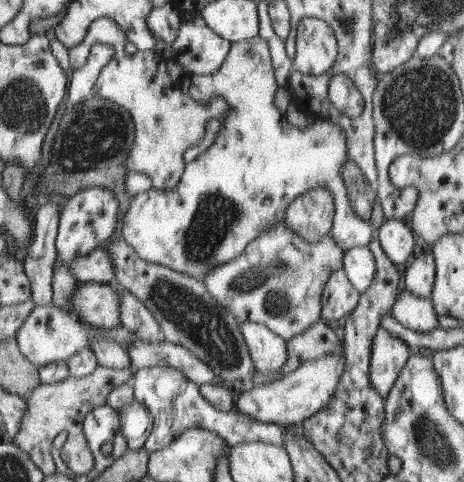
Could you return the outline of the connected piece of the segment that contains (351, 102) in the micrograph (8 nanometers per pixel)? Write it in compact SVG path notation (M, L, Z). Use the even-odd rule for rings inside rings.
M343 74L332 76L328 83L328 100L350 117L360 116L365 107L363 94L352 79Z

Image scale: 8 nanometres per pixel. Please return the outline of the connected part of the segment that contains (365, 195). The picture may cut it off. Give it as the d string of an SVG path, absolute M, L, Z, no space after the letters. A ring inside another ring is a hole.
M353 160L342 165L342 178L354 213L362 220L370 221L374 204L377 202L376 187L367 182L361 168Z

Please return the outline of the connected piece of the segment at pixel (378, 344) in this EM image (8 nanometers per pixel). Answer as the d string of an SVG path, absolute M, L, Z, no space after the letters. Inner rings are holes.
M379 328L374 334L370 358L370 382L385 399L399 380L412 350L394 334Z

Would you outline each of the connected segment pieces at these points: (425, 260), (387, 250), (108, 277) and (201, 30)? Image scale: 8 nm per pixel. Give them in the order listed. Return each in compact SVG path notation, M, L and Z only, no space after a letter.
M432 253L416 257L404 276L406 290L421 297L430 297L435 284L435 258Z
M388 219L382 224L376 237L379 240L382 251L392 263L399 265L404 263L414 250L414 234L406 226L407 220Z
M101 248L90 255L78 257L71 265L73 277L80 282L116 282L111 254Z
M184 22L172 43L174 59L194 75L212 75L224 64L231 42L201 22Z

